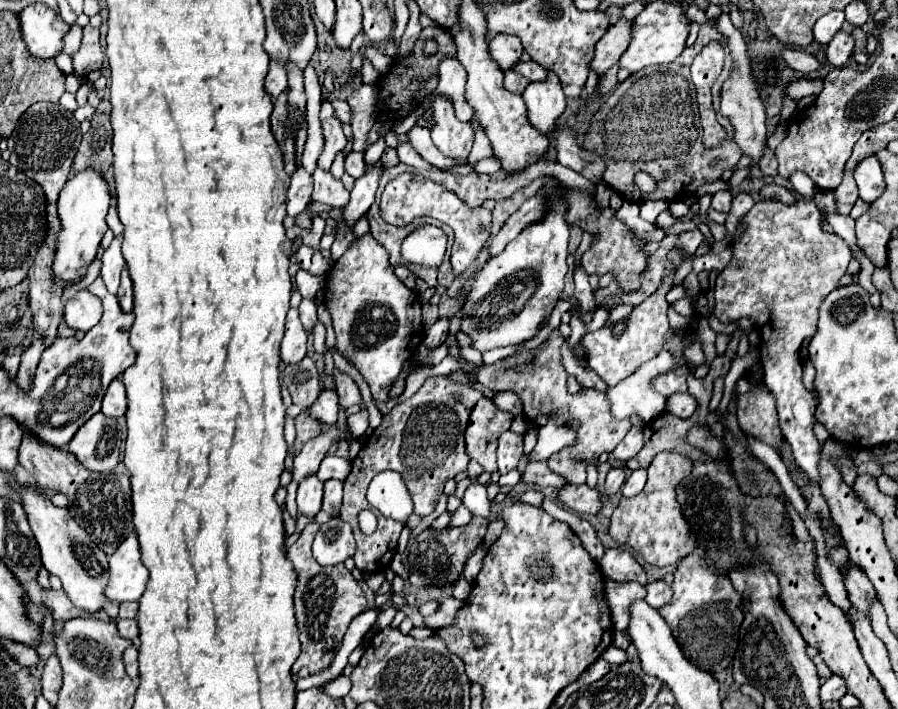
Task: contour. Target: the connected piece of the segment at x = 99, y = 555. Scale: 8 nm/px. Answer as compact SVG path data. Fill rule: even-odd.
M21 490L23 508L29 516L29 526L37 538L43 566L61 578L63 590L69 600L83 612L95 614L105 608L109 598L105 596L105 586L109 582L109 558L91 542L91 536L71 518L67 508L57 508L51 500L43 498L35 490Z

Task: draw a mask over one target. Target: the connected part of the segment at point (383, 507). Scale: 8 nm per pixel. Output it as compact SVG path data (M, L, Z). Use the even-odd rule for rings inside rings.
M395 470L379 472L367 492L367 500L373 508L377 508L383 516L393 518L397 522L407 522L407 518L413 514L413 500L411 494Z

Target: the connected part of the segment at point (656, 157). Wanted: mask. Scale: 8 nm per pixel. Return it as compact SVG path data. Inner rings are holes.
M709 22L701 24L699 36L697 36L695 44L693 46L687 46L675 62L661 64L661 66L649 66L645 70L639 70L637 74L631 74L623 84L617 86L615 92L609 94L609 98L605 100L605 104L593 116L591 130L587 132L583 146L585 146L585 150L595 152L595 154L599 154L603 158L603 162L605 162L603 182L609 184L615 192L621 192L621 196L641 196L641 200L643 200L643 194L633 186L633 174L639 172L639 170L647 170L659 182L659 188L655 192L655 194L659 194L659 198L665 198L665 200L695 198L697 190L703 184L715 182L725 170L733 168L733 164L739 162L741 148L735 144L733 138L727 138L717 150L705 150L701 146L701 124L699 124L699 110L697 110L697 102L695 102L695 84L691 80L691 74L689 74L691 62L701 52L701 48L709 40L721 40L721 38L723 36L717 30L717 24L709 24ZM713 158L719 158L717 168L711 168L709 166L709 162ZM679 160L687 162L687 168L685 170L675 170L675 164Z

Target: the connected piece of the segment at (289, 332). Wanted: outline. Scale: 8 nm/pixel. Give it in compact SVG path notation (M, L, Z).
M297 308L287 312L285 338L281 342L281 360L283 362L299 362L307 352L307 332L301 326Z

